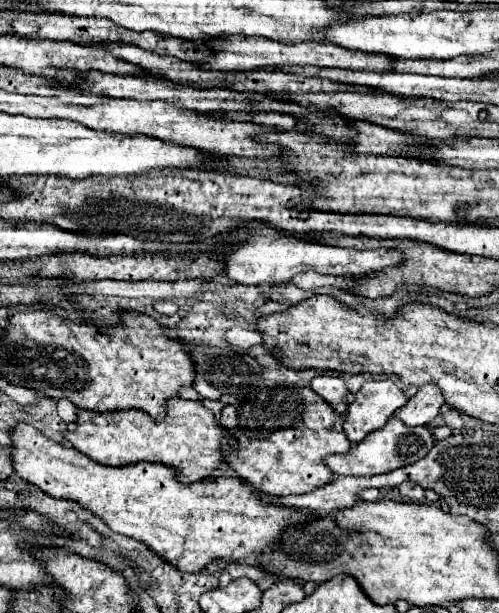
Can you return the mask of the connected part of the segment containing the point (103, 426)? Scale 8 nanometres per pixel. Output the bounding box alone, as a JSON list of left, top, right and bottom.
[64,398,234,484]

